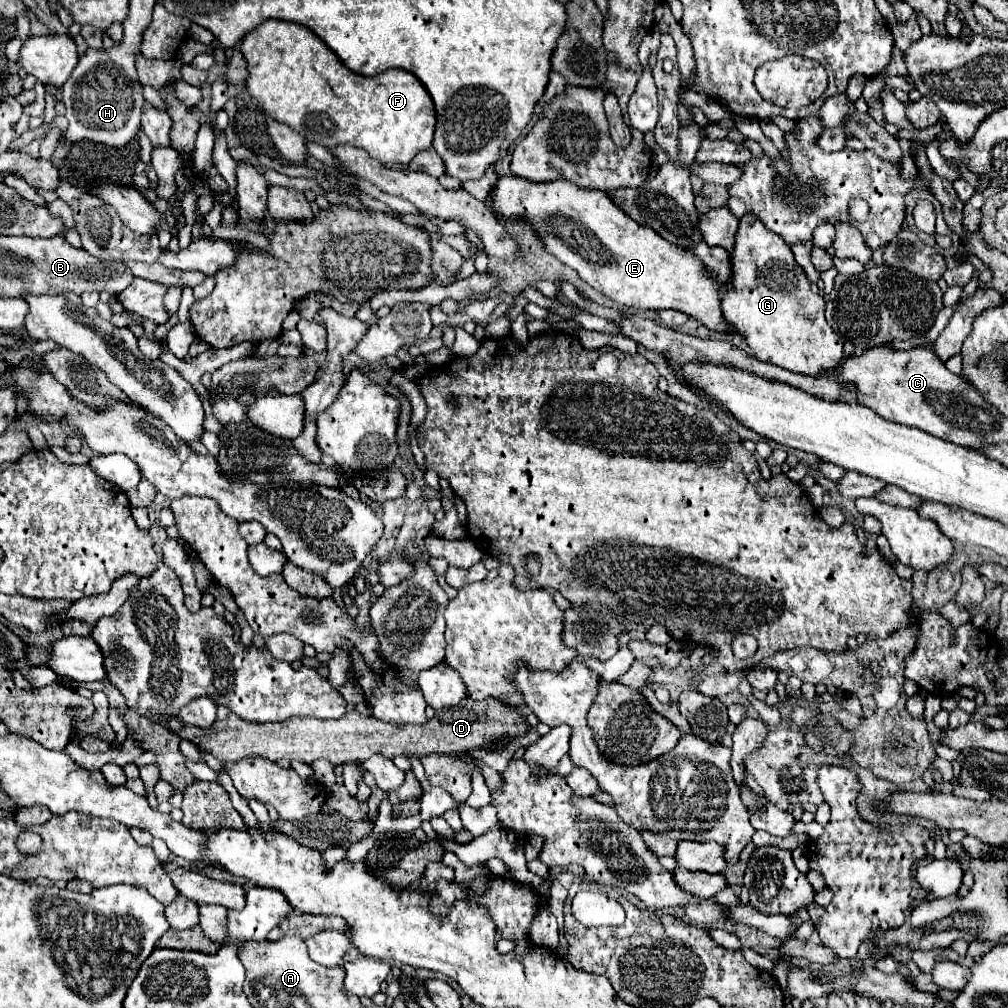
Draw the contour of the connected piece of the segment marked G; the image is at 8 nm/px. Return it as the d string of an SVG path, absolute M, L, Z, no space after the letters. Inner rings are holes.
M748 215L740 221L740 231L736 235L736 245L730 251L730 267L732 275L724 283L726 291L722 291L722 317L726 323L730 323L738 335L748 343L748 347L754 351L758 361L778 365L782 369L812 375L818 377L822 371L830 373L838 359L842 359L842 341L832 331L824 317L824 299L822 295L816 295L812 291L810 281L804 275L804 269L794 261L794 255L790 247L772 231L768 231L760 219L754 215Z

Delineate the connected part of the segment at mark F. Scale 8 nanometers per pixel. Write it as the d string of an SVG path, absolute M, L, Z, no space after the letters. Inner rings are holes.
M276 19L244 35L240 51L248 69L246 91L258 101L262 113L302 131L308 141L326 147L362 147L384 165L408 165L418 151L432 147L434 103L424 85L408 71L388 69L376 77L362 77L346 69L308 27ZM332 81L338 81L338 95ZM324 117L330 119L330 129L324 127Z

